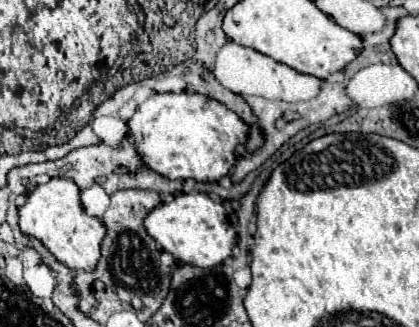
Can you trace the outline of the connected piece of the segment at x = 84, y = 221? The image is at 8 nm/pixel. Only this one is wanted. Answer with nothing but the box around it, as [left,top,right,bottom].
[20,178,106,272]

